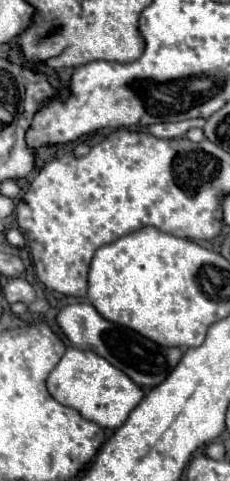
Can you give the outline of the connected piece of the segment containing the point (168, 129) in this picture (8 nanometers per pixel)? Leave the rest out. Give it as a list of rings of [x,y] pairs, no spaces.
[[[198,117],[198,119],[178,121],[178,123],[156,123],[156,125],[150,125],[148,131],[156,137],[182,137],[190,127],[202,127],[204,123],[206,119]]]

